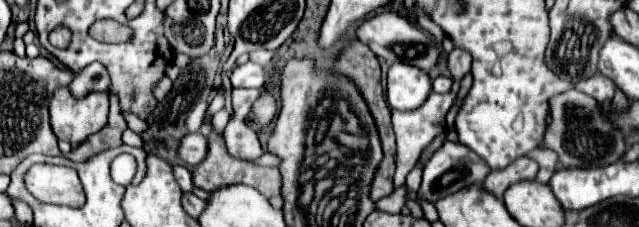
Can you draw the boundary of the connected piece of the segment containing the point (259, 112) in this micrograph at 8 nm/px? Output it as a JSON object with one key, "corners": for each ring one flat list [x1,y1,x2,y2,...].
{"corners":[[262,95,254,101,254,123,250,125,254,131,262,129,276,117,276,101,270,95]]}

